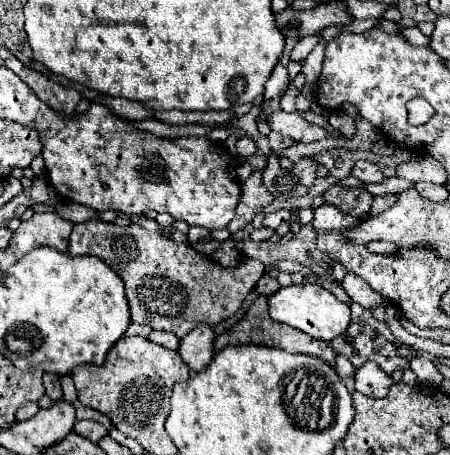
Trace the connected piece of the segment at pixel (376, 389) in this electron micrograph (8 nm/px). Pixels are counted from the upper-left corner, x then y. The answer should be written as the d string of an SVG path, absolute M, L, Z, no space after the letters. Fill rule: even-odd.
M365 362L361 368L355 370L355 390L365 396L385 398L391 386L393 378L385 374L375 362Z

